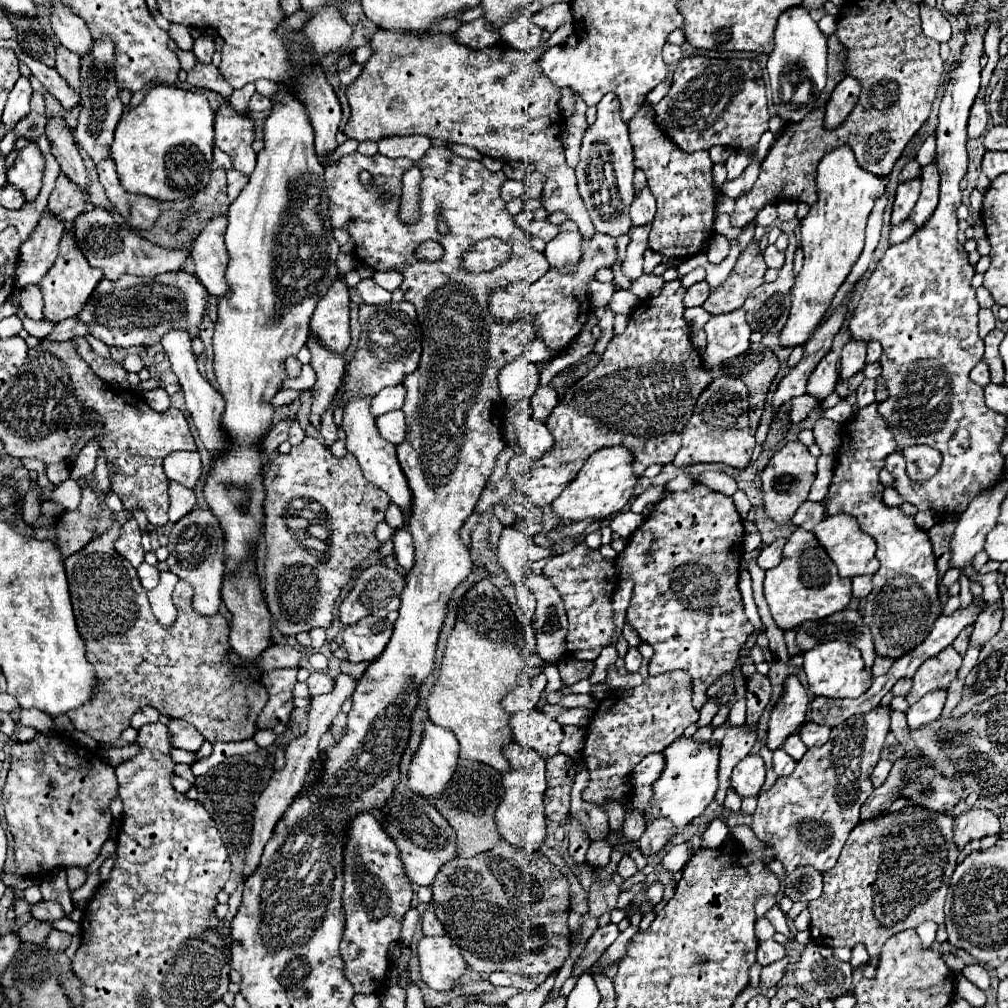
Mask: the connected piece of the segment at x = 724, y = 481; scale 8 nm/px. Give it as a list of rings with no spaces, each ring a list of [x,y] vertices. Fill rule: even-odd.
[[[714,471],[702,473],[700,481],[702,481],[702,485],[710,487],[712,491],[720,491],[724,495],[734,495],[734,491],[738,489],[736,487],[736,479],[730,477],[730,475],[726,475],[726,473],[714,473]]]

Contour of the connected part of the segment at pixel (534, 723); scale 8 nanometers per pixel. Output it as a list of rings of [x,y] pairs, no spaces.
[[[538,709],[512,713],[510,729],[514,741],[538,751],[542,757],[552,757],[554,753],[558,753],[558,743],[564,735],[562,727]]]

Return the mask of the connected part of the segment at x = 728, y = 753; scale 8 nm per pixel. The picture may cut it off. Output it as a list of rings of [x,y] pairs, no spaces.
[[[728,721],[714,729],[712,743],[720,743],[720,769],[718,769],[718,791],[716,801],[722,803],[726,789],[731,783],[730,773],[740,759],[744,759],[756,741],[756,727],[730,725]]]

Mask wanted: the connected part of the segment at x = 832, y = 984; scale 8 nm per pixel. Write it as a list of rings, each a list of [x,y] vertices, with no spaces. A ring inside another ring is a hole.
[[[810,941],[794,963],[794,979],[818,999],[836,999],[852,985],[852,965],[834,955],[822,957],[820,947]]]

